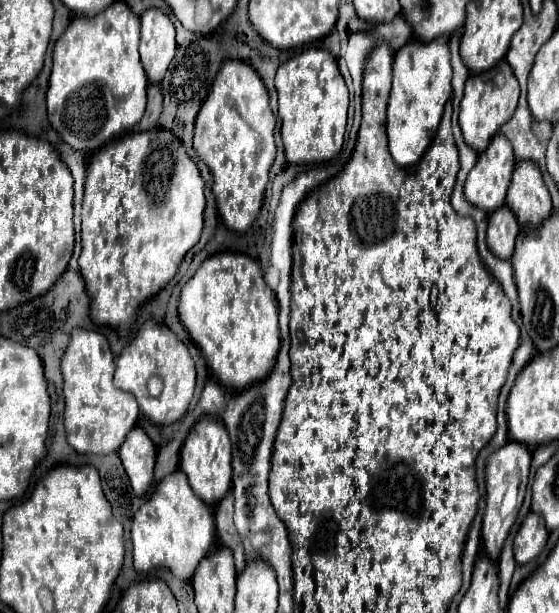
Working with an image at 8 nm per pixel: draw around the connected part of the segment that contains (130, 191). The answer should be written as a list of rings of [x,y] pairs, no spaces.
[[[153,129],[153,131],[141,131],[141,133],[127,133],[121,139],[115,139],[111,143],[107,143],[89,163],[87,167],[87,177],[85,177],[85,197],[83,197],[83,211],[81,211],[81,243],[83,243],[83,251],[79,257],[79,267],[81,267],[81,277],[85,281],[85,291],[91,297],[91,317],[97,323],[105,323],[111,325],[113,329],[117,329],[119,335],[129,333],[129,329],[133,327],[139,307],[151,299],[153,295],[157,295],[177,273],[179,263],[183,261],[185,253],[199,241],[201,231],[203,231],[203,209],[205,209],[205,195],[203,195],[203,179],[199,175],[197,165],[191,161],[191,157],[185,153],[183,145],[177,141],[177,137],[167,131],[167,129]]]

